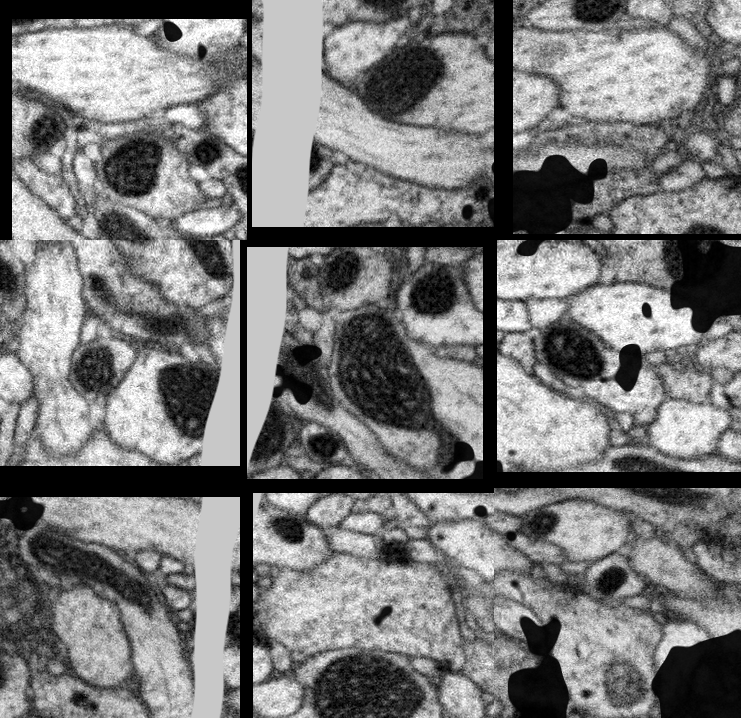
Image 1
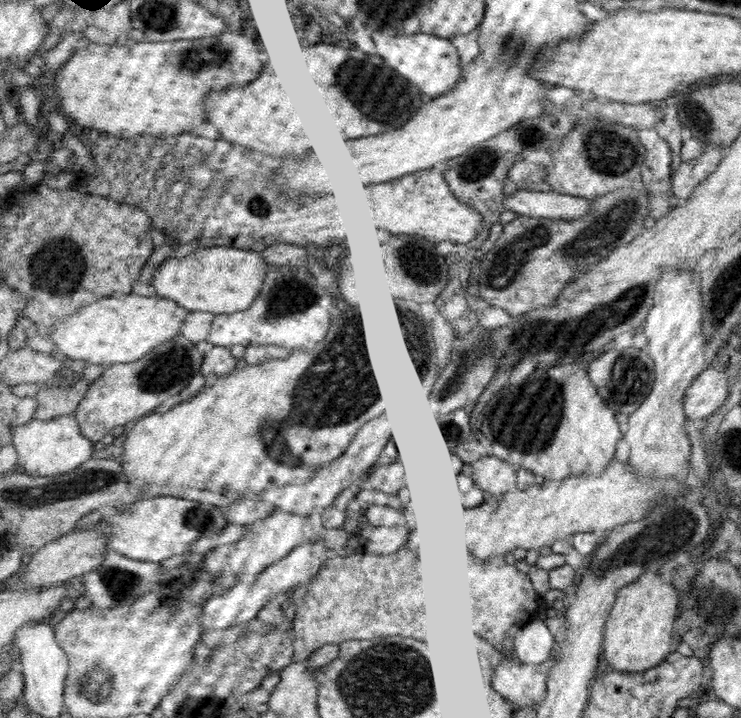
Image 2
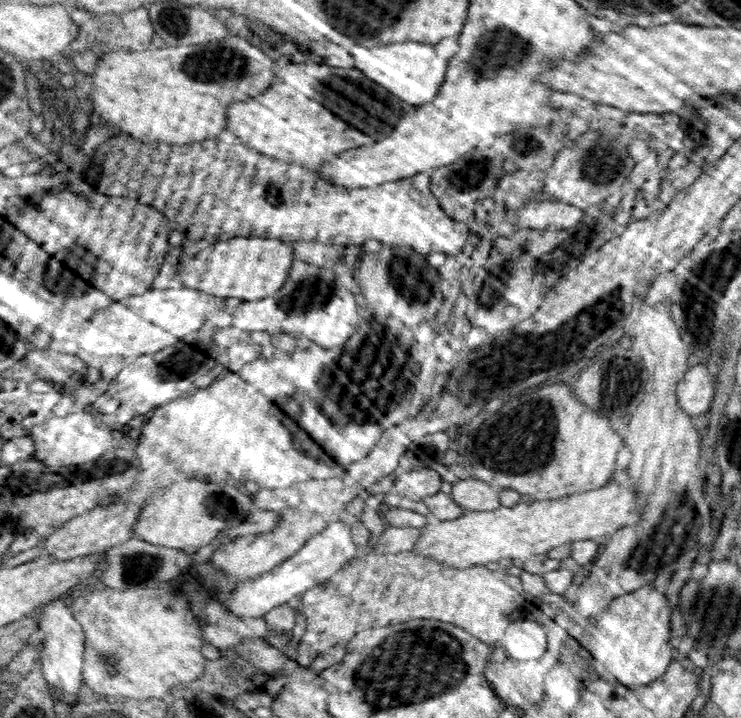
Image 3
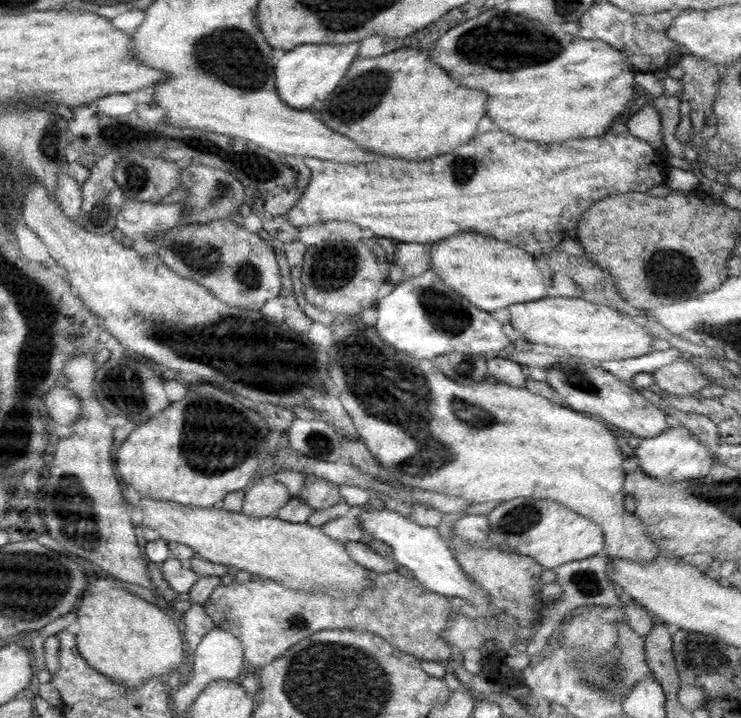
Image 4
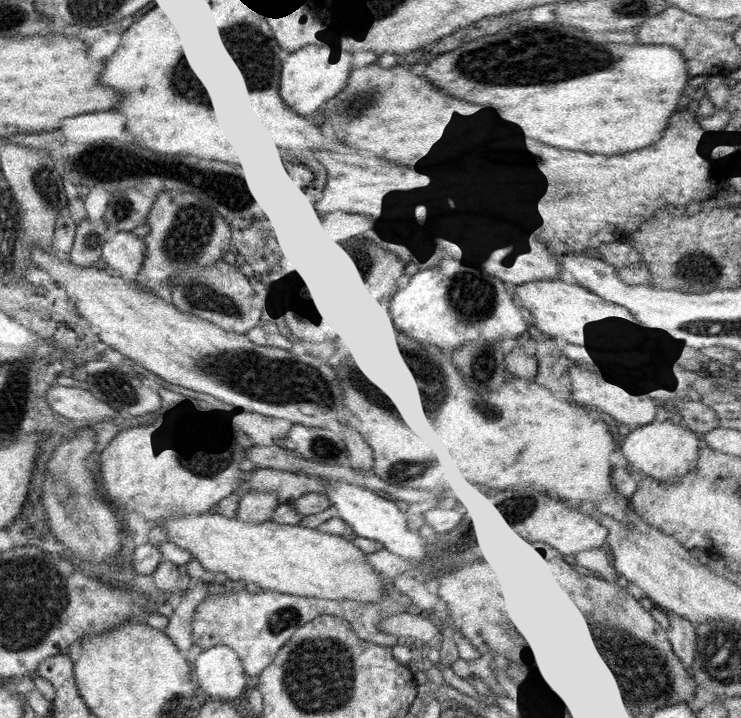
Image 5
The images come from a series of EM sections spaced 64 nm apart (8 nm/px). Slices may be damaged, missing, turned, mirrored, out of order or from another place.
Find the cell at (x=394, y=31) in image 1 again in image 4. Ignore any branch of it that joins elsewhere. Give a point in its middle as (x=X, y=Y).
(x=305, y=74)

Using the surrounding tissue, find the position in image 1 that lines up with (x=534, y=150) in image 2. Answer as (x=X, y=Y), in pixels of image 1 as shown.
(x=198, y=170)

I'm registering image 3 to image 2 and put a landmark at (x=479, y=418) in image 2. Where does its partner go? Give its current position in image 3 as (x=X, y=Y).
(x=459, y=442)

